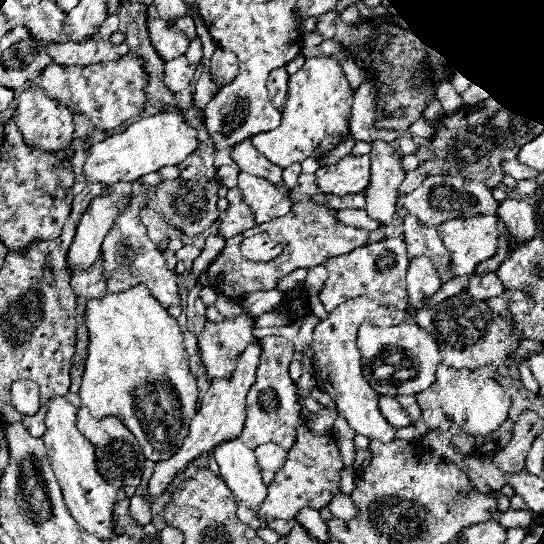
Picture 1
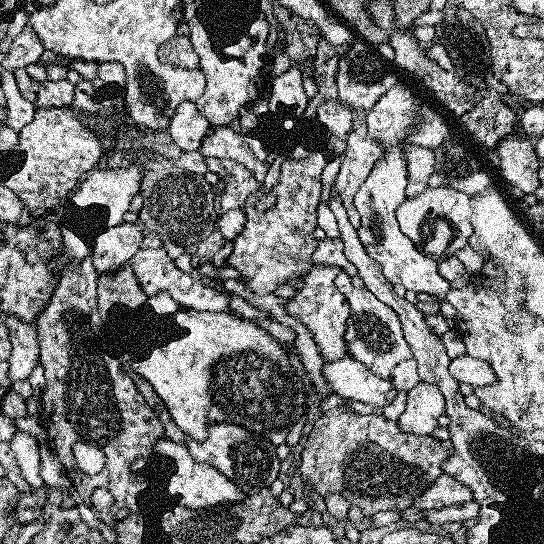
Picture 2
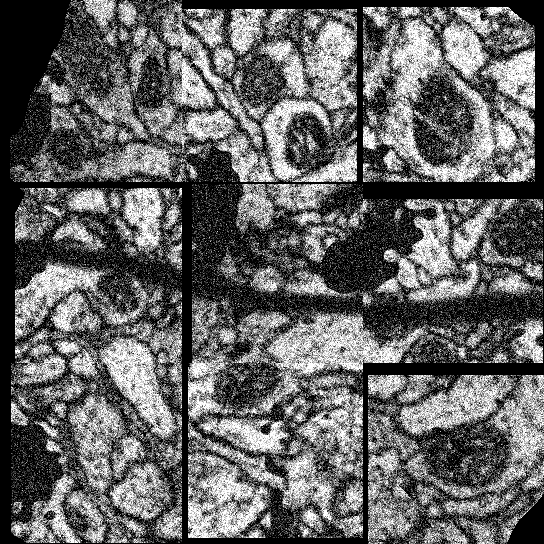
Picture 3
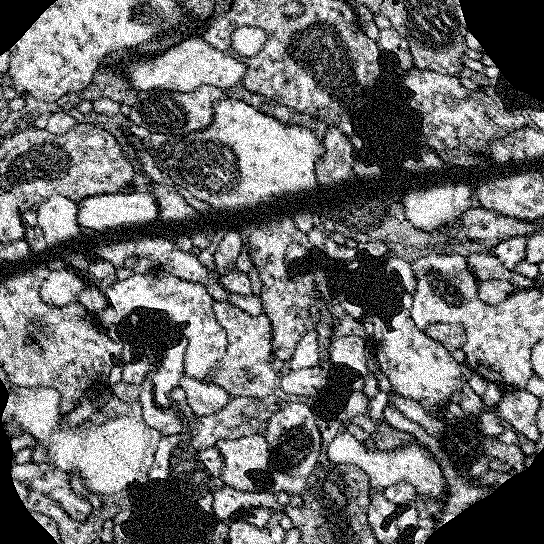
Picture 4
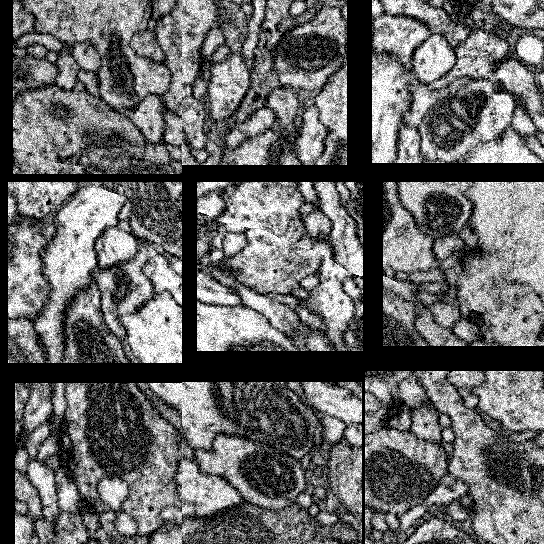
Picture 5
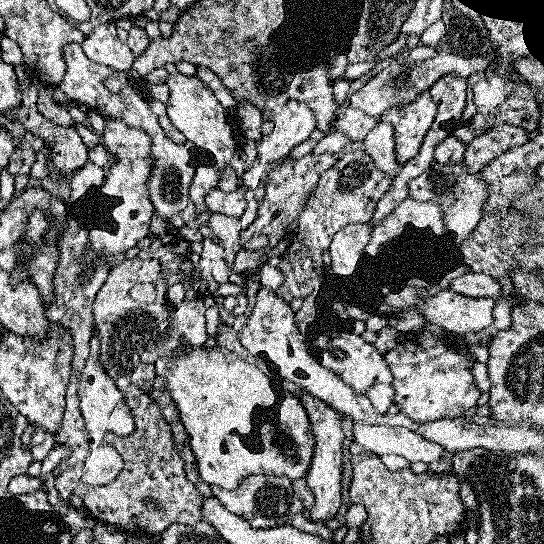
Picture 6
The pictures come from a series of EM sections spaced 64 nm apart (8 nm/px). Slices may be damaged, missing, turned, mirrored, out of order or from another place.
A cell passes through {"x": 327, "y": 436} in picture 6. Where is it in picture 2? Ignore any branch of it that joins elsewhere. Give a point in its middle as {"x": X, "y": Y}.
{"x": 322, "y": 307}

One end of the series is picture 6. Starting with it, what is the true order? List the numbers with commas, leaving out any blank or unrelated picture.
6, 3, 1, 4, 2, 5

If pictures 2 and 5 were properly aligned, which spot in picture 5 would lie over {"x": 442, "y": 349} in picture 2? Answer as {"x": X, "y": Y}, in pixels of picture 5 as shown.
{"x": 455, "y": 339}

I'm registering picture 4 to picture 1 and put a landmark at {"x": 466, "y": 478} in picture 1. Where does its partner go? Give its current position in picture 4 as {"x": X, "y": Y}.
{"x": 52, "y": 425}

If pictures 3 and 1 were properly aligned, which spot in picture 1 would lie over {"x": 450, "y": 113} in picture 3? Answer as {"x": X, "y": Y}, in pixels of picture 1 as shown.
{"x": 411, "y": 529}

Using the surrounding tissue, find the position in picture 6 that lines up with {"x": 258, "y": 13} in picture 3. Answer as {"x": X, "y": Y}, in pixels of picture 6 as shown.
{"x": 503, "y": 146}

